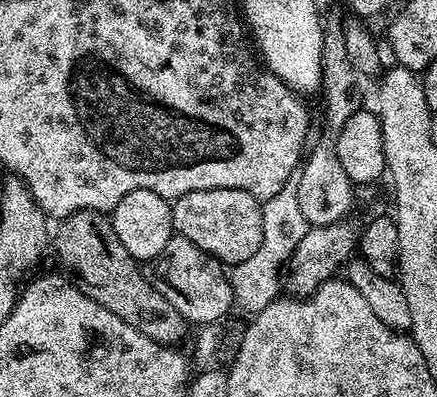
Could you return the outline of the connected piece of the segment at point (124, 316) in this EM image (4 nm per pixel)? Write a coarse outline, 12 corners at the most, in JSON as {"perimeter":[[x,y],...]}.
{"perimeter":[[104,213],[53,236],[81,292],[152,341],[187,321],[143,274]]}

